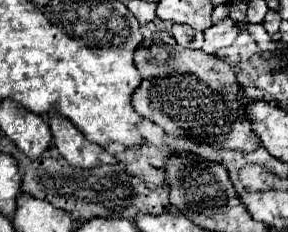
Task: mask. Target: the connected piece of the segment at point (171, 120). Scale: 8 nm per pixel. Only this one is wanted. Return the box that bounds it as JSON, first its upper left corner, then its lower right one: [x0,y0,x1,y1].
[133,31,261,151]

